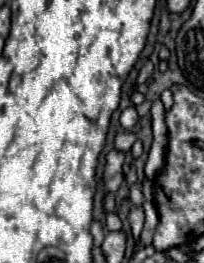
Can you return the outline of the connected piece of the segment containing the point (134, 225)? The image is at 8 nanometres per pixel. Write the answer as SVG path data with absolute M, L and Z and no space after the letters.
M130 207L128 221L130 221L132 237L134 237L134 239L138 239L140 231L142 231L142 225L144 225L144 209L142 209L142 207Z

